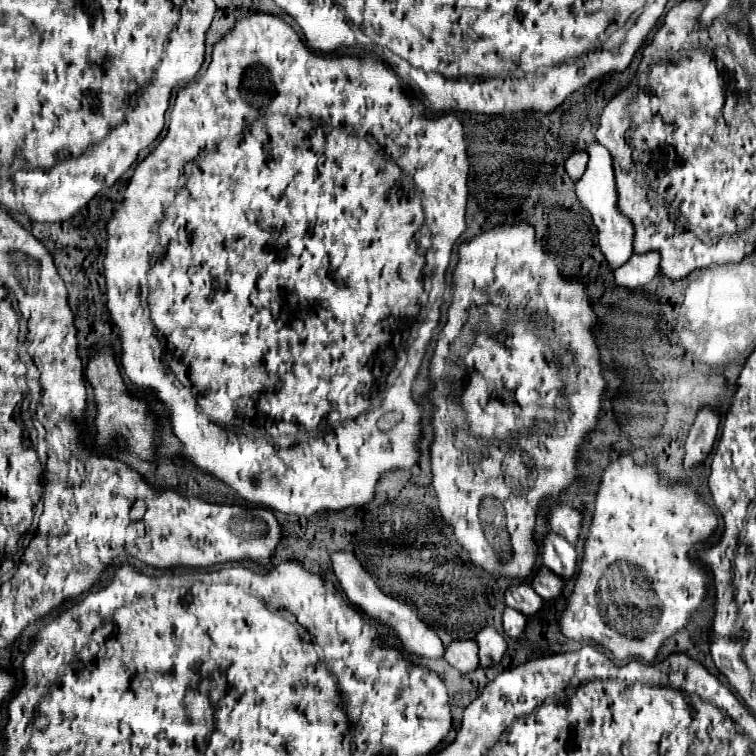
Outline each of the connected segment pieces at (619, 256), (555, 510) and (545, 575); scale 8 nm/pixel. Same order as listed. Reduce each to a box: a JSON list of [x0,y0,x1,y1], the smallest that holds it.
[[576,143,634,269],[548,503,580,543],[530,567,562,601]]

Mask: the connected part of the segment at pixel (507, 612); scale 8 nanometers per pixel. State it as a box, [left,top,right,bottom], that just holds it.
[502,607,526,639]

